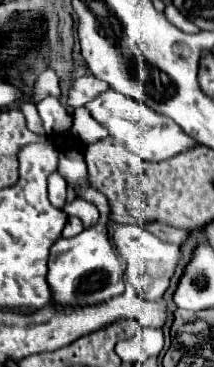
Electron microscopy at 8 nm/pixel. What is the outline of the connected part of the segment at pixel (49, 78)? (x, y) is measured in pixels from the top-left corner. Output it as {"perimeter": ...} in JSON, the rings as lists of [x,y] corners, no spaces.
{"perimeter":[[[45,70],[39,74],[33,90],[33,102],[39,102],[47,96],[59,96],[59,76],[53,70]]]}

